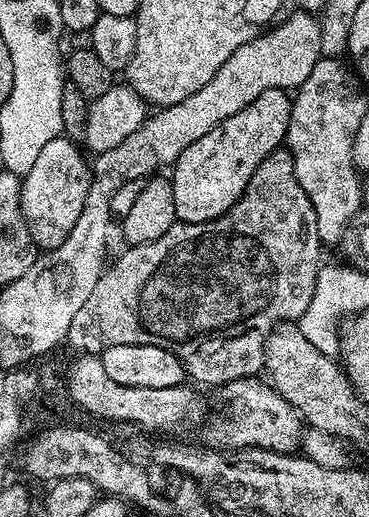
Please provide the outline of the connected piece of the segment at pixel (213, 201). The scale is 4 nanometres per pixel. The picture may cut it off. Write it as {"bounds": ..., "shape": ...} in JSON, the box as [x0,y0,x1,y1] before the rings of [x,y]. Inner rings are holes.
{"bounds":[172,90,292,224],"shape":[[[265,90],[252,100],[240,112],[228,116],[212,132],[207,132],[196,140],[196,144],[188,144],[184,152],[174,161],[172,167],[172,200],[176,200],[176,216],[180,222],[191,222],[200,224],[208,220],[214,220],[220,217],[224,212],[228,212],[238,203],[244,188],[248,188],[248,180],[252,180],[252,172],[260,168],[262,161],[276,149],[279,149],[285,143],[286,129],[290,123],[290,108],[292,98],[285,90]]]}

